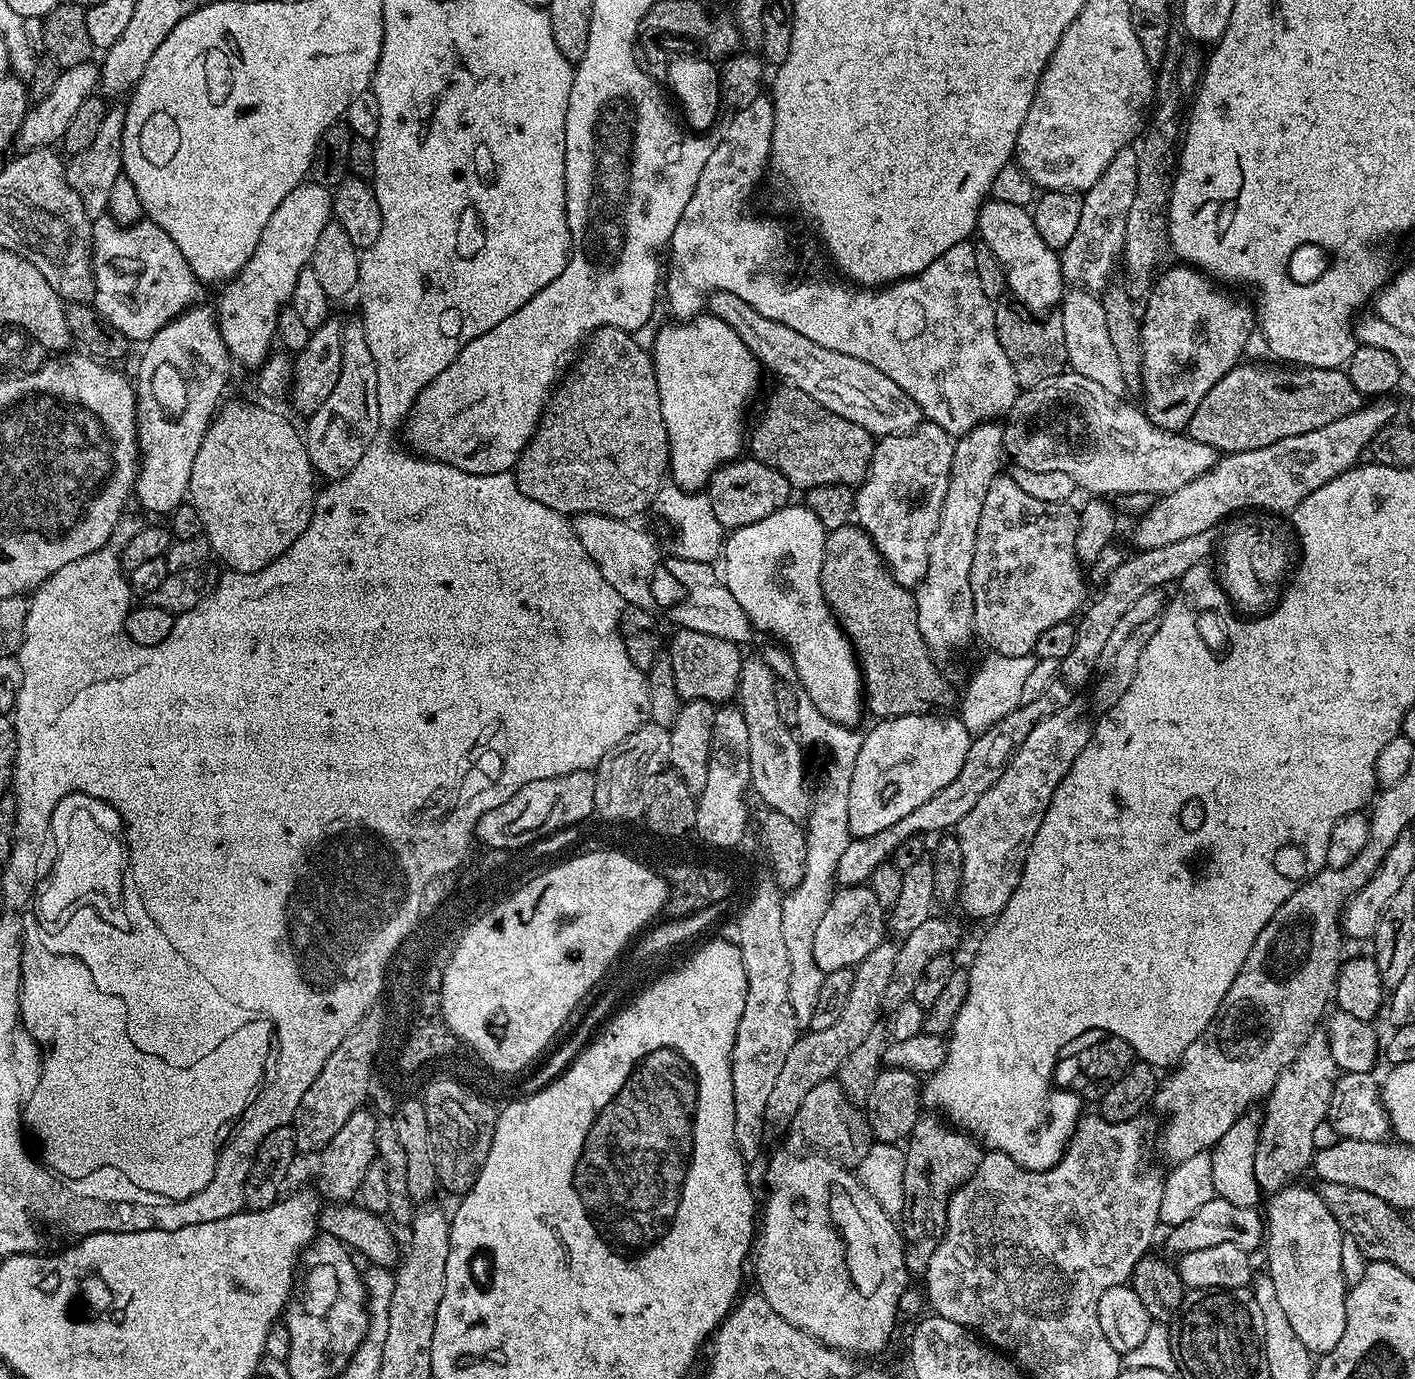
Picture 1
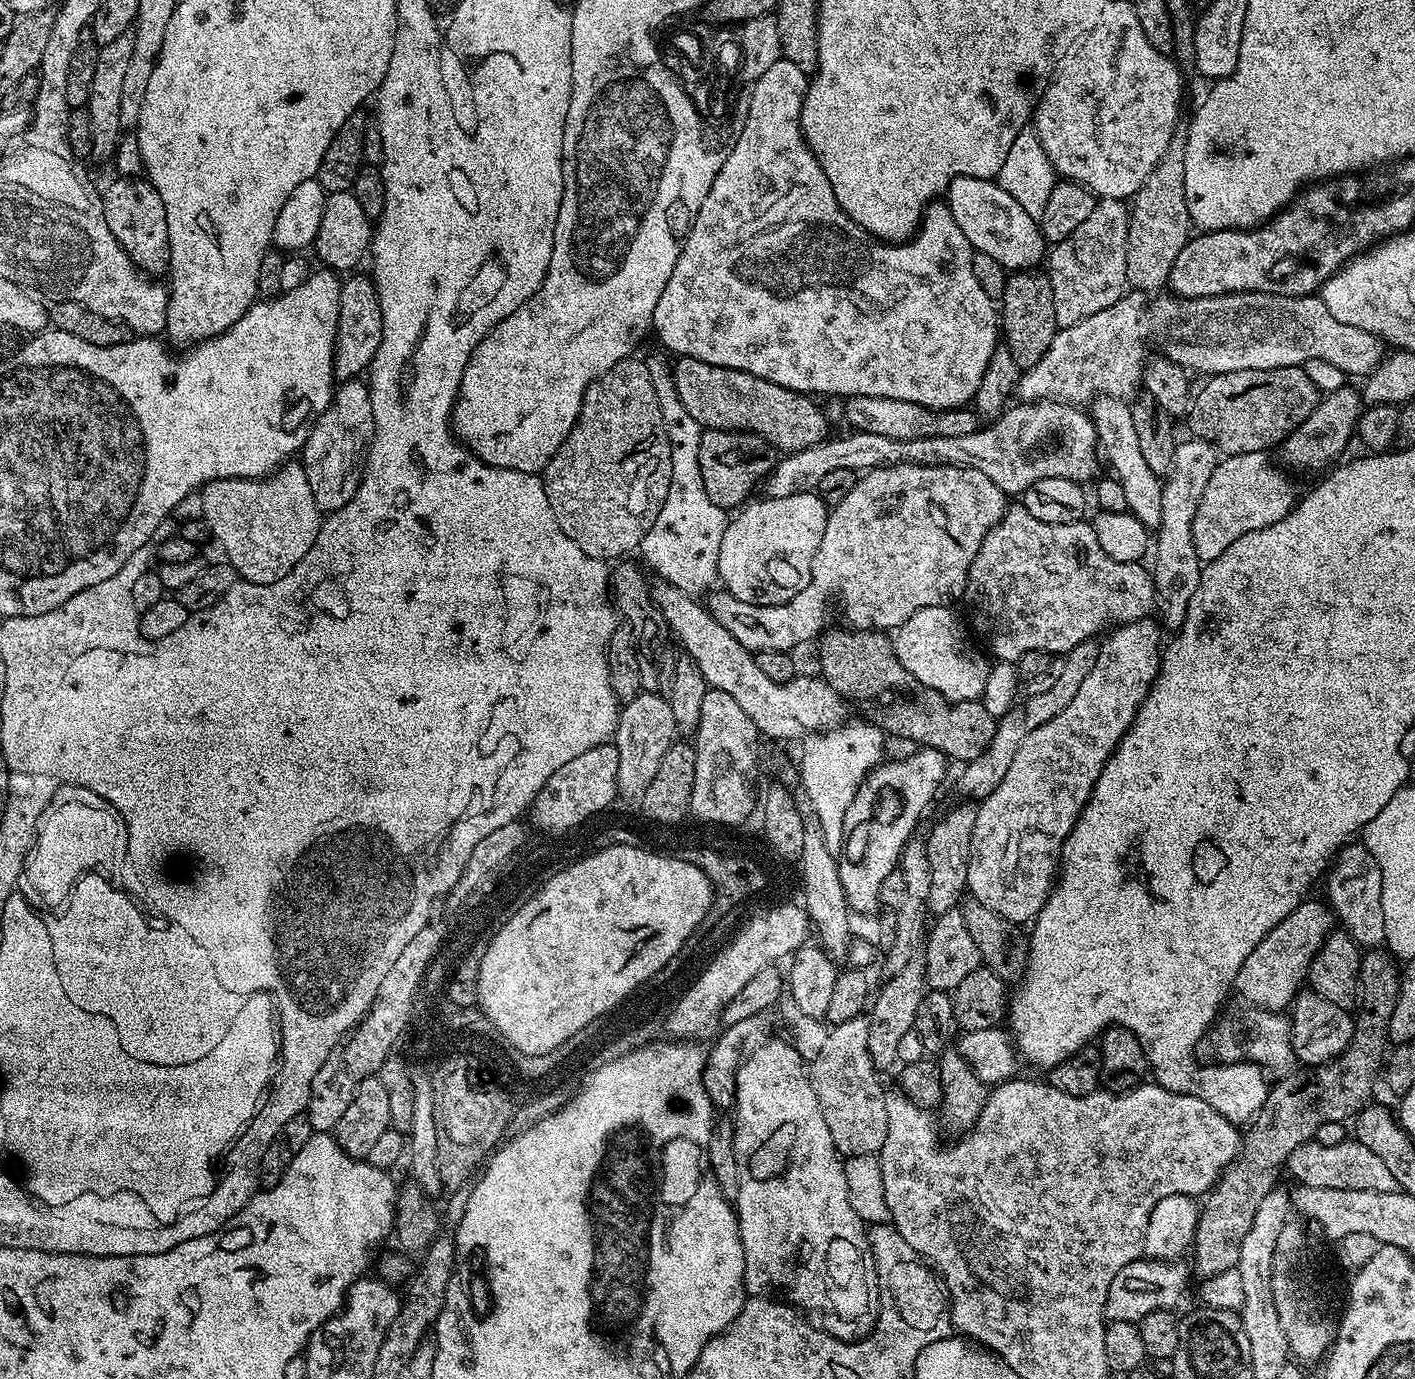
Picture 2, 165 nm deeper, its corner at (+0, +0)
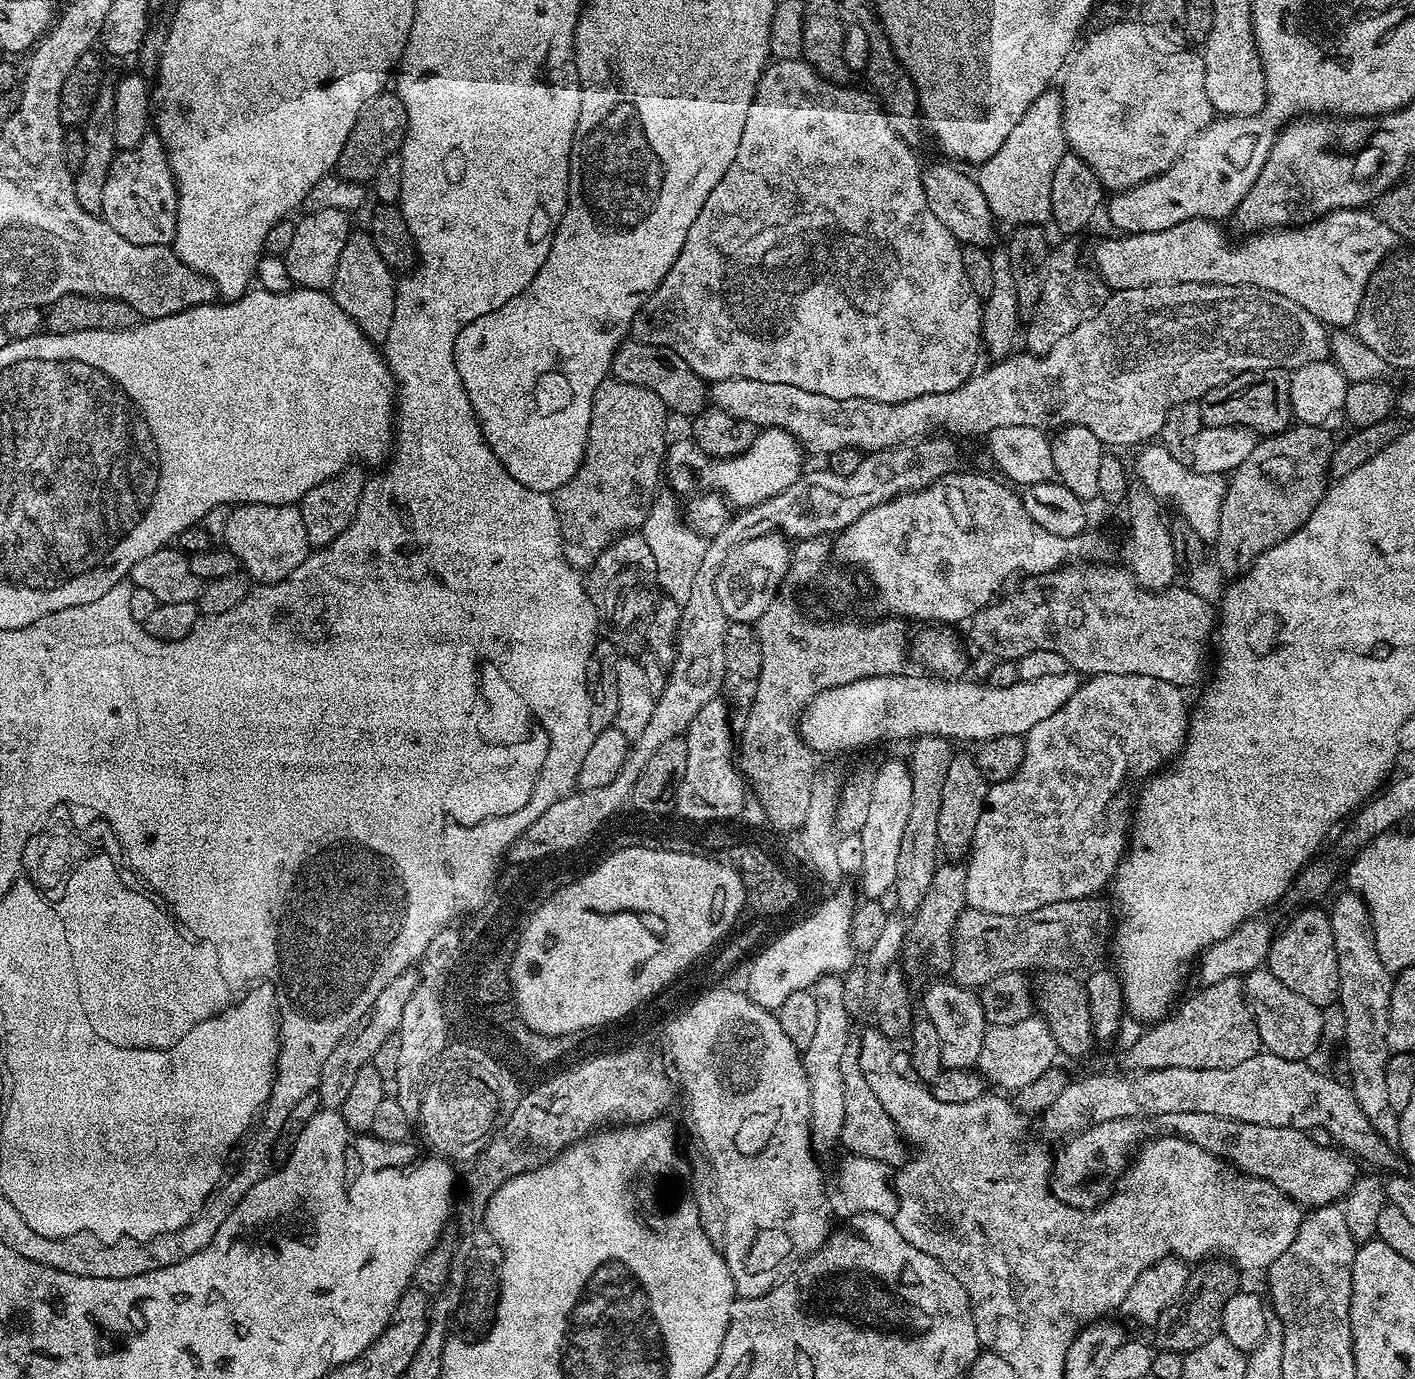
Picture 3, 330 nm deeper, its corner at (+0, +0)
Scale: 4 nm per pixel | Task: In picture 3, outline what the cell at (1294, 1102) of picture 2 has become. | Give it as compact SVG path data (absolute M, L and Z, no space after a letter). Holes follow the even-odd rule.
M1208 1258L1197 1263L1188 1273L1188 1281L1179 1300L1176 1301L1171 1311L1163 1312L1160 1319L1156 1321L1154 1331L1156 1331L1157 1341L1155 1340L1155 1343L1157 1345L1160 1343L1159 1347L1165 1352L1187 1354L1198 1350L1202 1342L1210 1342L1210 1338L1214 1338L1220 1332L1220 1319L1226 1302L1230 1302L1232 1295L1241 1287L1239 1275L1241 1276L1241 1273L1236 1265L1224 1258Z

